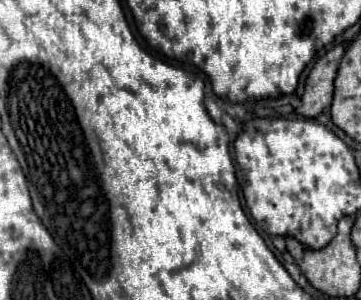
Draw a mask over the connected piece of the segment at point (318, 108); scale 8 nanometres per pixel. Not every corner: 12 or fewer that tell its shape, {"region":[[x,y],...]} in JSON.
{"region":[[345,45],[313,65],[303,91],[301,117],[317,117],[333,95]]}

